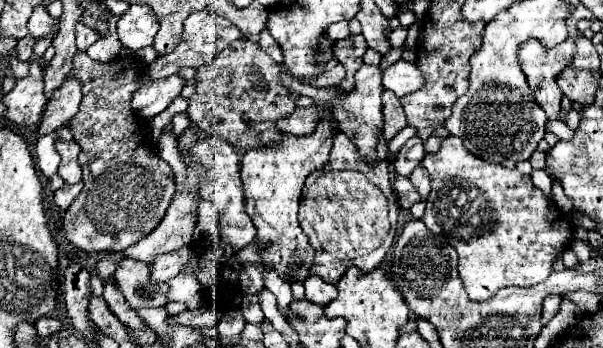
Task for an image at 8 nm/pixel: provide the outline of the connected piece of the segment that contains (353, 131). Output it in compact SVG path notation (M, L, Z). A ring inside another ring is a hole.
M364 64L356 72L356 90L352 94L344 94L344 98L336 102L340 106L340 110L336 112L336 122L340 122L338 130L354 138L360 156L368 162L376 160L376 130L382 128L382 92L382 68Z

